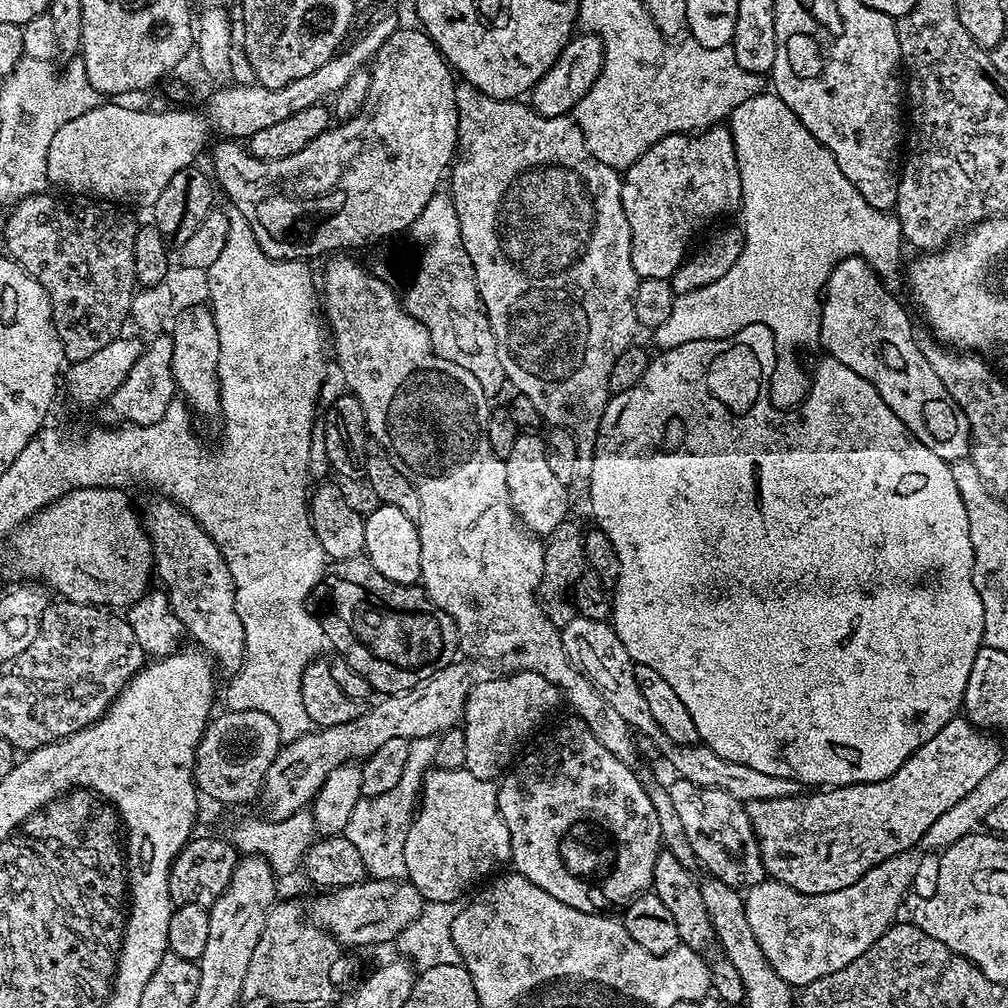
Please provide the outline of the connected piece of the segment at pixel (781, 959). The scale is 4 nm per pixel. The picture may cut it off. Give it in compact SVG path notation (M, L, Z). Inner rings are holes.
M916 850L900 852L886 858L886 862L862 874L858 882L830 894L807 896L774 879L763 880L756 889L758 905L752 908L752 929L758 946L762 946L762 954L766 954L778 978L793 986L803 986L826 974L834 974L834 970L842 970L842 966L850 966L858 954L866 954L897 919L896 911L912 879L920 872L918 853Z

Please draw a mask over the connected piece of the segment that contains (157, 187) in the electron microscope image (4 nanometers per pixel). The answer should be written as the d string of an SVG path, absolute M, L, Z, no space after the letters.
M396 15L382 17L348 50L343 49L325 66L285 87L273 89L257 83L219 87L222 89L209 100L205 115L190 110L148 112L122 106L120 102L101 103L64 124L54 135L47 156L49 183L70 190L76 196L116 204L130 202L150 208L174 174L191 167L204 148L209 147L213 130L225 139L248 140L263 128L286 120L300 110L321 105L326 98L339 95L351 75L375 59L382 44L399 27Z

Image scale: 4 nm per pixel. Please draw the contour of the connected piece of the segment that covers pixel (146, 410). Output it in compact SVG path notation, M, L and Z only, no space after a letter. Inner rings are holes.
M156 334L151 337L150 343L144 352L134 362L134 370L126 374L122 386L114 390L114 394L106 401L106 409L114 419L124 424L150 426L170 410L170 406L177 399L178 389L172 363L174 362L174 342L171 335ZM152 340L152 344L151 344Z

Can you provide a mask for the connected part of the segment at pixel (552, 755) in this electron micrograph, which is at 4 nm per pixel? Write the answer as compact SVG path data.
M578 718L571 719L565 724L558 725L537 748L530 749L531 747L529 747L512 764L510 771L499 781L496 789L498 810L506 822L506 830L510 834L510 846L512 847L510 864L515 871L530 878L530 882L534 882L534 886L542 886L542 890L546 890L546 894L558 898L558 902L566 902L566 906L574 906L574 910L604 914L612 910L608 908L618 907L617 909L619 909L621 906L631 904L637 896L651 889L654 862L657 854L662 851L658 814L654 814L654 802L650 802L648 791L644 788L644 780L632 773L633 765L618 762L618 758L614 758L614 754L610 754L610 750L606 750L606 746L602 746L602 742L598 742L598 738L594 738L594 734L590 734L590 726L586 726L586 722L582 722Z

